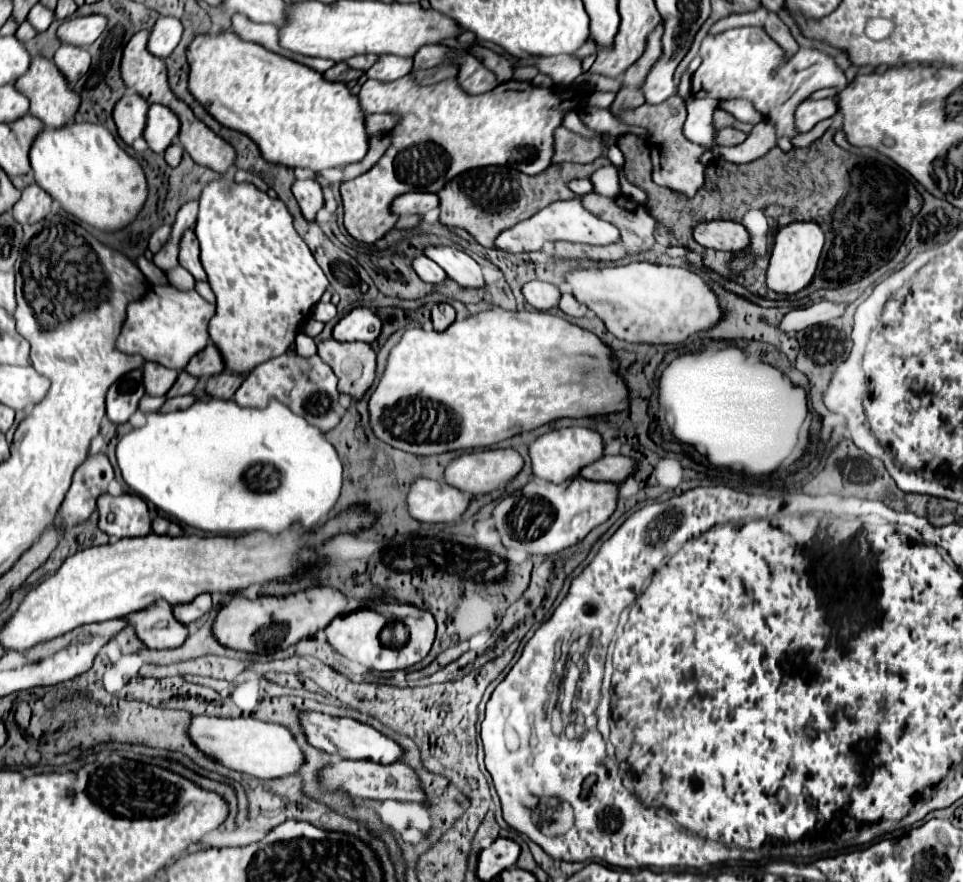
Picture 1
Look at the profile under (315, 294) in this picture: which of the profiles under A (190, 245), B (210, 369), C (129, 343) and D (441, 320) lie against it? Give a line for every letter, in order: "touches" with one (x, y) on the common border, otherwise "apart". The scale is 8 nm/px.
A: touches (199, 254)
B: touches (219, 353)
C: touches (208, 324)
D: apart

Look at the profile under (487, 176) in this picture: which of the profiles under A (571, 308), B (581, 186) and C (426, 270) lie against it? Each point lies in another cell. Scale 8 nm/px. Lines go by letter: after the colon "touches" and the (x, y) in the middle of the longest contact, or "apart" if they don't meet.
A: apart
B: touches (574, 179)
C: apart

